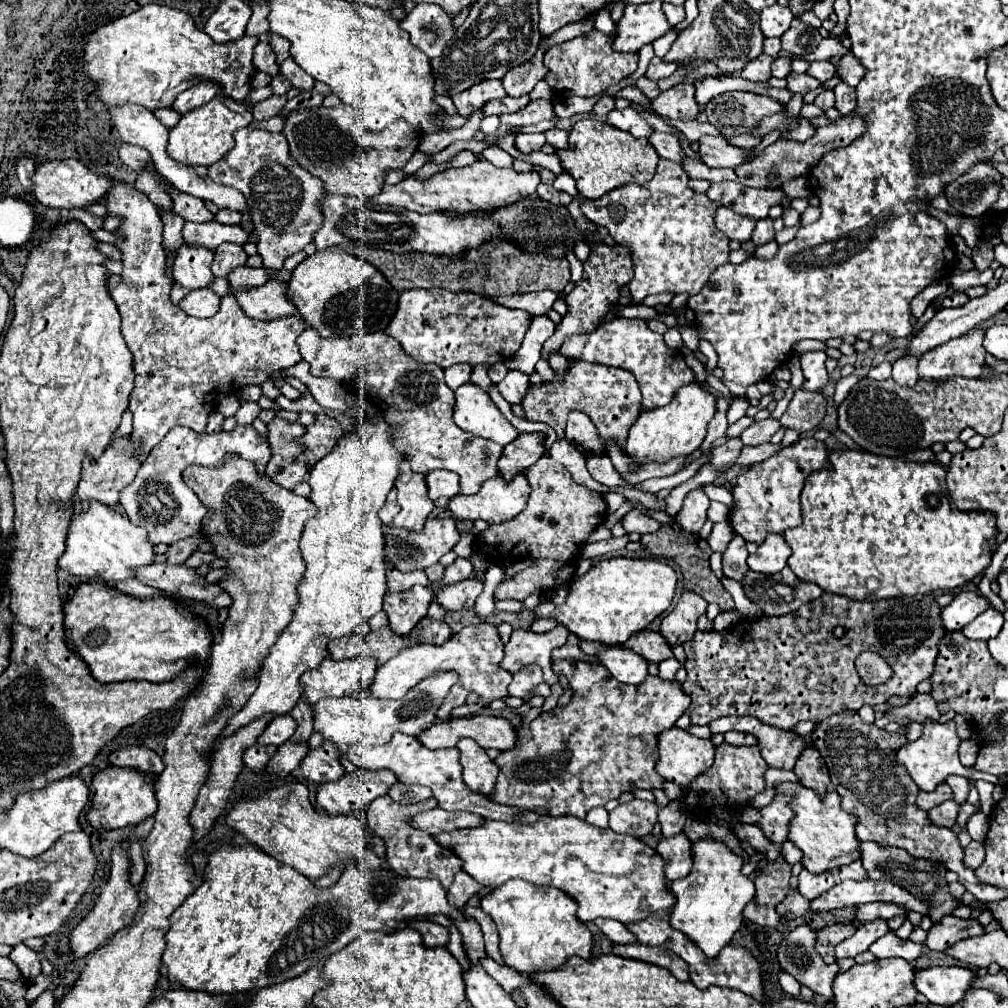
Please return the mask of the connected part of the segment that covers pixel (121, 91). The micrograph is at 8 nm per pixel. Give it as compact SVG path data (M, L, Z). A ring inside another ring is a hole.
M144 5L142 9L100 27L88 37L88 45L84 51L84 69L90 79L96 83L98 95L108 105L126 105L138 103L150 111L160 107L170 107L174 99L202 81L212 81L222 87L222 91L238 103L244 103L252 91L252 75L254 75L254 47L258 39L250 39L244 35L238 43L214 43L204 31L200 31L192 17L186 11L172 9L166 5Z

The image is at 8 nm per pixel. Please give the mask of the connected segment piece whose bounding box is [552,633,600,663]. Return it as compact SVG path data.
M570 633L566 645L560 647L560 649L554 649L552 659L584 659L584 661L590 661L590 663L600 663L598 657L586 655L578 645L580 645L580 639L574 633Z

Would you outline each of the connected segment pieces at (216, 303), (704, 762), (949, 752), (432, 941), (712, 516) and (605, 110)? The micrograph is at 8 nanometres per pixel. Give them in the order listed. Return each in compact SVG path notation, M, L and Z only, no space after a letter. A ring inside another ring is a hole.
M196 289L196 291L190 291L188 297L184 297L180 301L180 309L192 317L214 317L218 313L218 307L220 307L220 297L210 289Z
M672 727L658 737L660 761L656 771L680 785L688 787L698 775L702 775L714 763L714 743L710 739L698 739L692 733Z
M926 721L924 723L924 735L918 741L906 743L904 747L900 747L896 753L896 759L898 759L898 763L902 763L908 769L908 773L912 775L912 779L916 781L916 785L922 791L934 791L940 783L946 781L948 775L962 775L962 777L975 781L984 780L994 785L999 784L999 778L995 775L964 767L958 759L958 745L960 745L960 737L956 733L954 721L948 721L948 723Z
M412 921L408 925L422 933L426 947L446 947L448 945L448 929L442 925L432 923L432 921Z
M712 501L710 503L710 509L707 510L707 518L710 521L714 521L714 523L718 523L718 521L724 521L726 517L728 517L728 507L722 505L722 503Z
M602 97L602 99L596 103L594 113L604 117L604 115L608 115L612 109L616 109L616 105L614 105L614 97Z

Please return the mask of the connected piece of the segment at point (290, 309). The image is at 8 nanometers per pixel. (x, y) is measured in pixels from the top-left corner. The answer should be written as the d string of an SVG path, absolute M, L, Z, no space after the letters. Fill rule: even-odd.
M270 279L266 285L258 289L236 293L236 299L244 307L246 315L262 321L272 321L296 315L296 307L286 291L288 291L288 281Z

